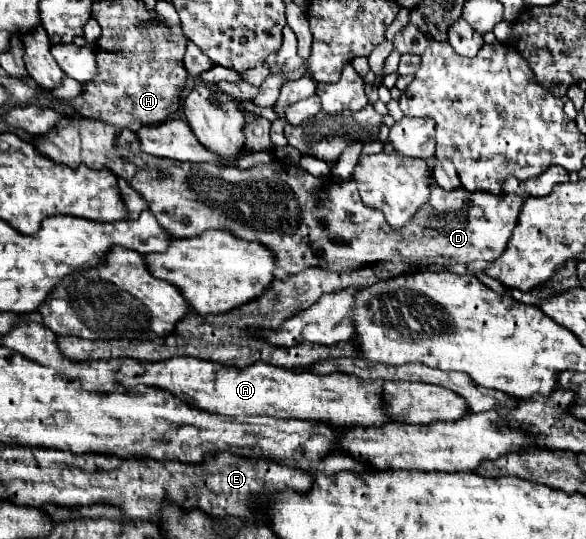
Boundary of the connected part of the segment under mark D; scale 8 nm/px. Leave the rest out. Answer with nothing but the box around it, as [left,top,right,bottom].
[32,117,570,275]

